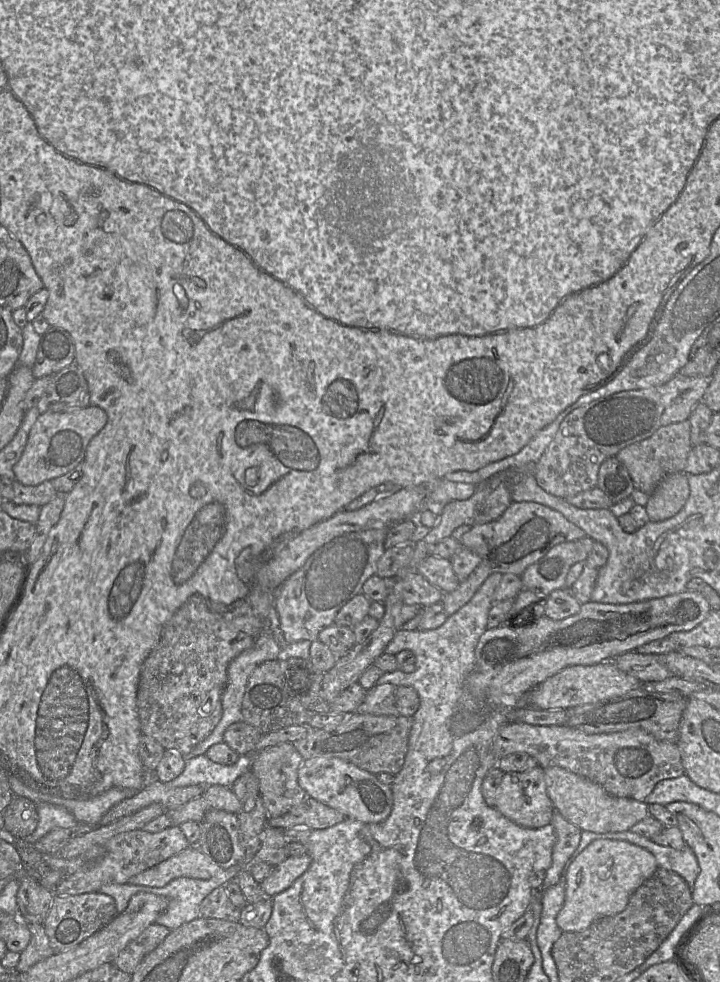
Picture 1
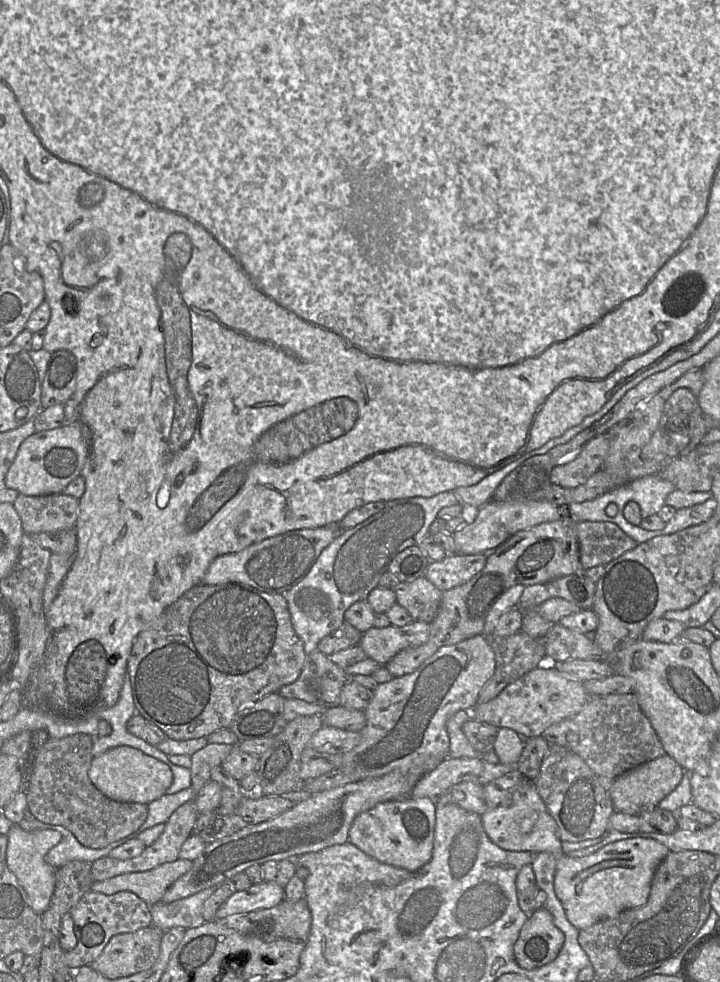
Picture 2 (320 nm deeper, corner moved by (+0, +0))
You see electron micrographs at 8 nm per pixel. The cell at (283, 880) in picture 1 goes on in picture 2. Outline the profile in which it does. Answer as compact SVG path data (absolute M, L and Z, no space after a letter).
M263 881L260 884L253 884L247 890L234 892L218 909L214 920L272 908L283 900L283 887L275 882Z

